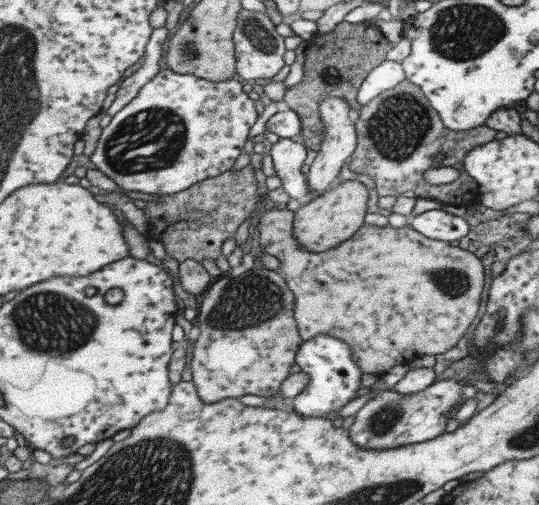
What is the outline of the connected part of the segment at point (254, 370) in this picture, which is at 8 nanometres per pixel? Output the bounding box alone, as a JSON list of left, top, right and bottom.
[191,266,301,404]

